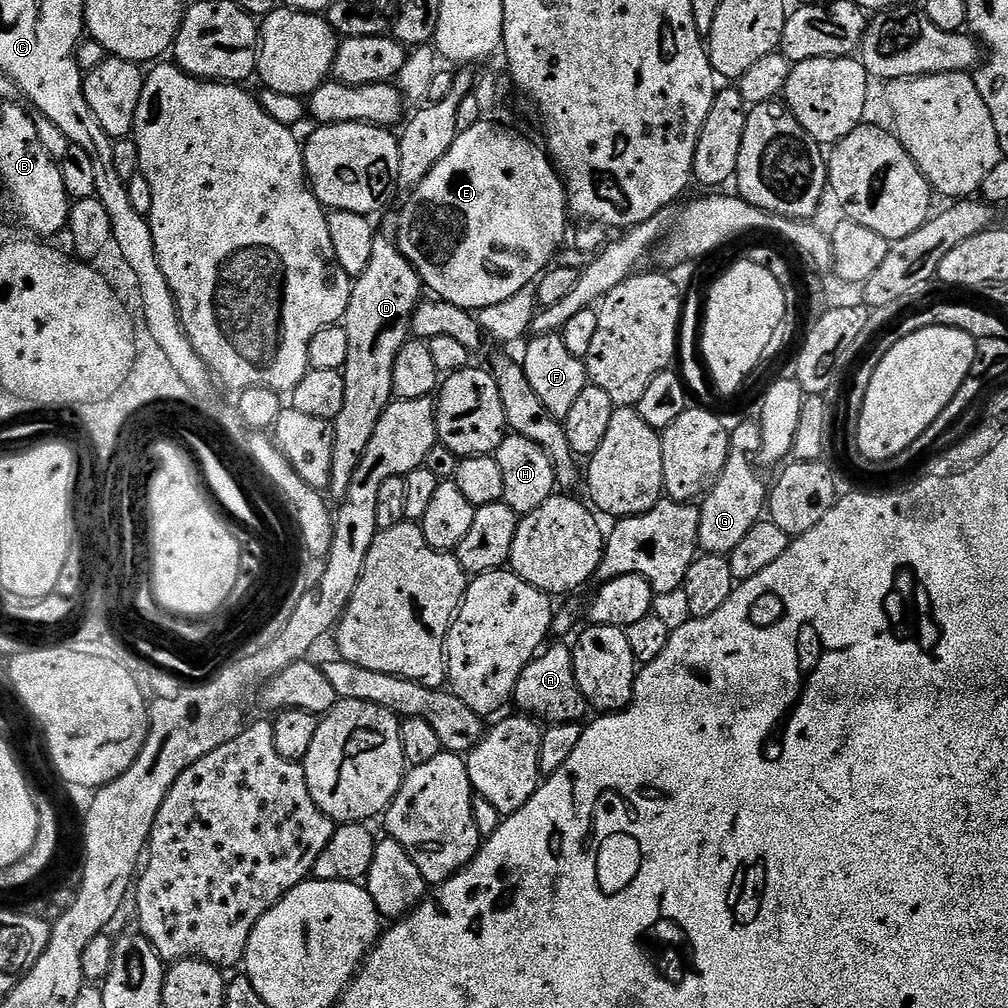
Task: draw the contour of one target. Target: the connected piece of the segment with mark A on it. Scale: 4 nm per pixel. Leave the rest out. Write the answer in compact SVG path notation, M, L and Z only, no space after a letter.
M564 642L552 643L549 643L528 663L526 670L522 670L516 683L514 704L520 707L517 709L521 713L527 714L548 726L580 724L583 721L583 716L589 715L590 709L576 681L572 648L569 645L564 645Z

